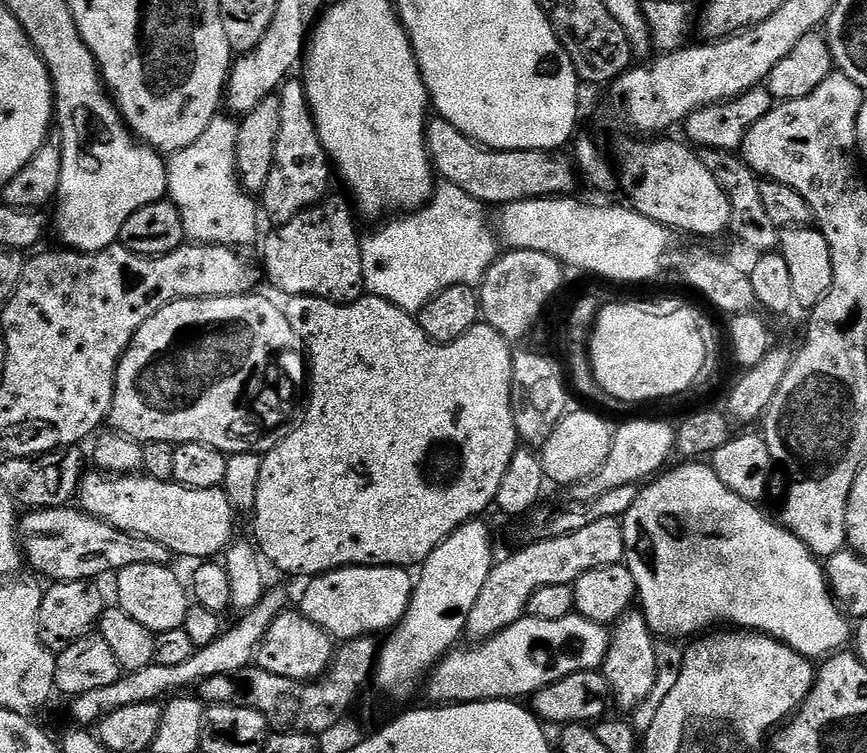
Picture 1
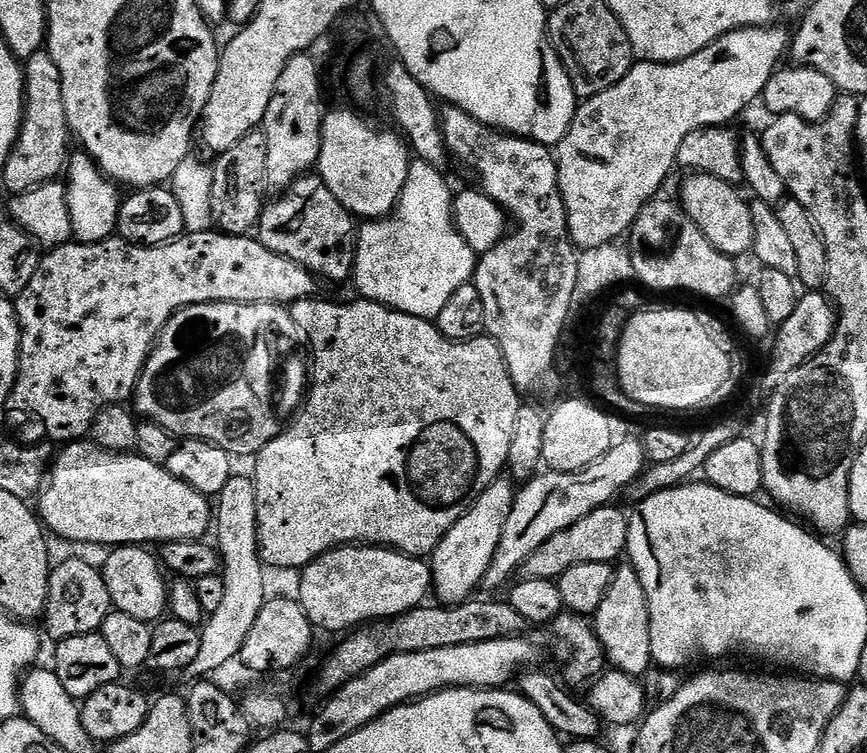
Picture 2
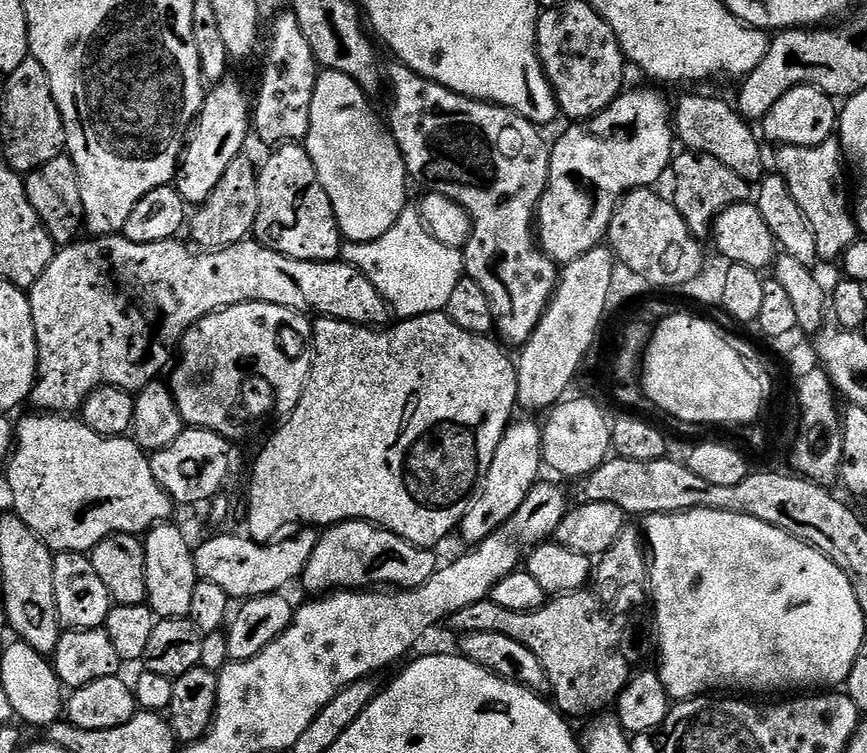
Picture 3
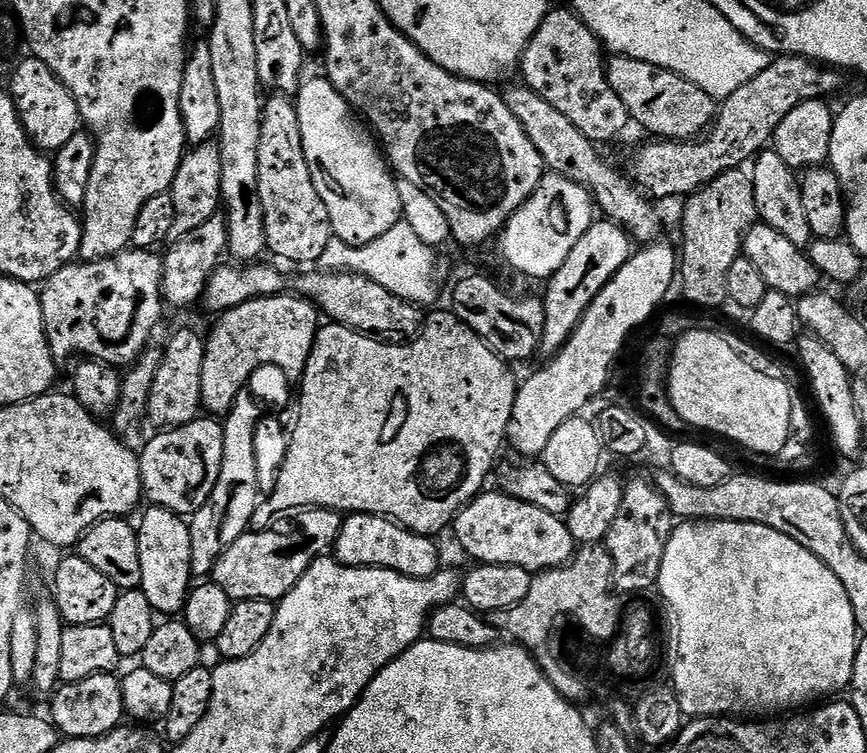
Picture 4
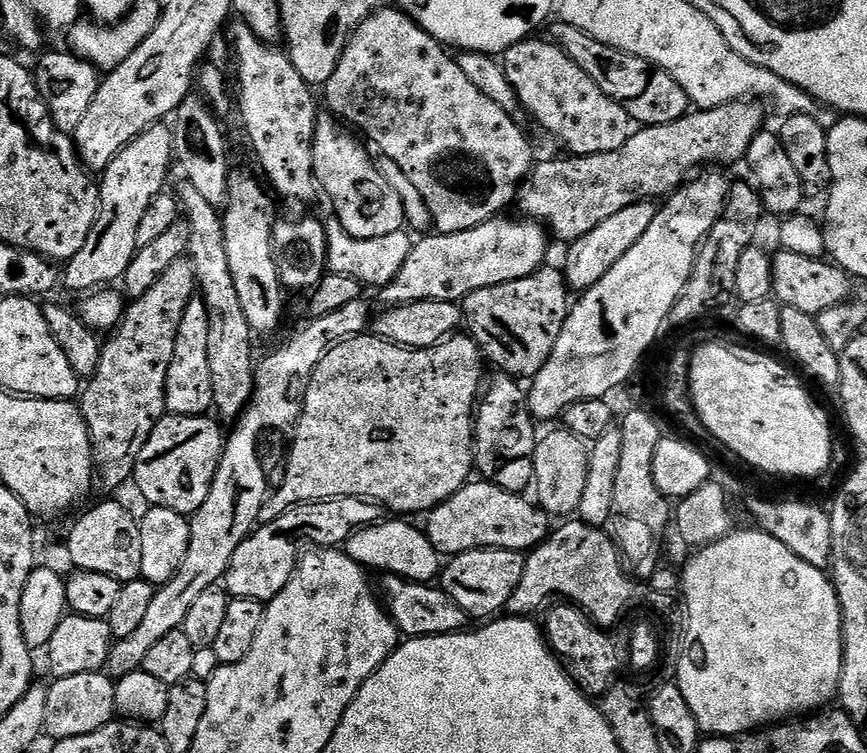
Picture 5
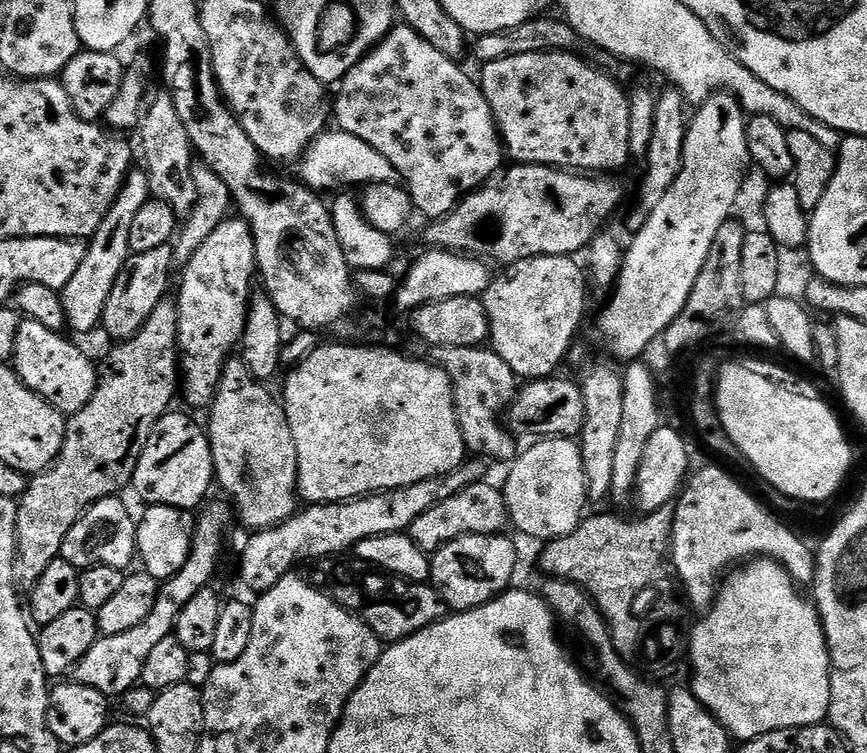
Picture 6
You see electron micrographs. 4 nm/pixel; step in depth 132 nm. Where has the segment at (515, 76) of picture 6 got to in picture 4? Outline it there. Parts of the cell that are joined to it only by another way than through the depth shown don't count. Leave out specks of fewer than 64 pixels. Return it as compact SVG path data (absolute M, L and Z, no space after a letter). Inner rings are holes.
M556 7L549 11L520 57L518 72L524 75L523 83L527 87L546 98L561 114L566 114L566 118L594 142L612 140L630 124L622 98L614 94L608 81L605 49L575 11Z

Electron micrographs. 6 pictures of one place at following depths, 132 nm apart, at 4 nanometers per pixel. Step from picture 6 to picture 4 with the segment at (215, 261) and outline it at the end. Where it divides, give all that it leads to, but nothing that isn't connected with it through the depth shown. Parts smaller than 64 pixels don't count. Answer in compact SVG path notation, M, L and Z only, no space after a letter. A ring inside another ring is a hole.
M180 328L168 340L168 345L163 345L160 365L158 366L158 374L154 374L154 386L150 386L150 402L148 403L148 414L146 417L147 423L153 424L153 429L167 430L177 428L178 426L186 426L190 422L194 422L202 412L202 362L204 361L204 346L206 340L203 335L199 336L196 332L191 332L188 328Z

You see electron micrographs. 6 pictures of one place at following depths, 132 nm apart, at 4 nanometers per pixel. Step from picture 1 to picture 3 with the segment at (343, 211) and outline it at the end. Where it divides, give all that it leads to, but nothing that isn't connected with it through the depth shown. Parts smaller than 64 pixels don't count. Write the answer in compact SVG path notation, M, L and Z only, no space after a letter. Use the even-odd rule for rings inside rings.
M303 143L281 144L268 156L258 171L258 218L254 236L259 243L295 260L338 260L342 256L340 227L318 178L318 170ZM341 244L341 248L340 248Z

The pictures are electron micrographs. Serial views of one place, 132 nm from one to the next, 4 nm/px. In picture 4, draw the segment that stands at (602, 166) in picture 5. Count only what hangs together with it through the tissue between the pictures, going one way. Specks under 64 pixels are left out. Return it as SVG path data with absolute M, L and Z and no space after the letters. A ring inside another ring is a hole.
M777 55L766 66L766 70L758 74L758 78L750 78L750 82L734 90L730 98L719 101L716 119L706 134L695 140L657 139L652 142L656 144L638 149L632 160L631 179L637 188L657 201L667 196L687 198L718 178L718 174L729 172L732 168L743 169L771 145L772 135L778 130L778 122L782 122L782 118L786 118L794 106L807 100L831 97L831 92L840 88L840 76L837 69L821 66L805 56Z

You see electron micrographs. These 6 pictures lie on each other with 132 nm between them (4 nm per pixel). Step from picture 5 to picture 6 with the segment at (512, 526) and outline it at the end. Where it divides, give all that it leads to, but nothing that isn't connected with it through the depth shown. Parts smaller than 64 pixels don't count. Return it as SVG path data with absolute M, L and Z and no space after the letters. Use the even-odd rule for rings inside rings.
M481 482L474 486L466 486L466 490L458 490L454 498L446 498L446 502L438 502L438 506L430 506L426 514L414 518L410 535L413 542L424 552L436 552L442 546L454 542L459 536L470 534L486 534L494 536L509 527L508 507L504 501L503 491L489 482Z

